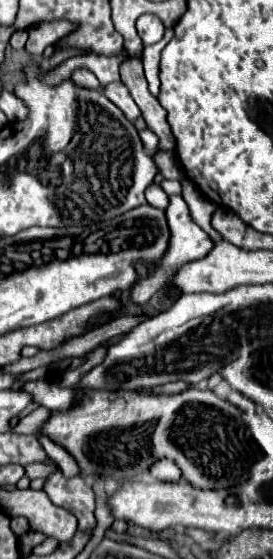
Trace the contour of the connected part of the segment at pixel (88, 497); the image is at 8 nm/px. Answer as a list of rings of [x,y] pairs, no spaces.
[[[56,468],[44,482],[44,492],[48,498],[74,514],[78,518],[78,528],[88,530],[96,528],[96,518],[94,518],[94,492],[92,486],[86,484],[80,476],[74,478],[64,478],[62,470]]]

